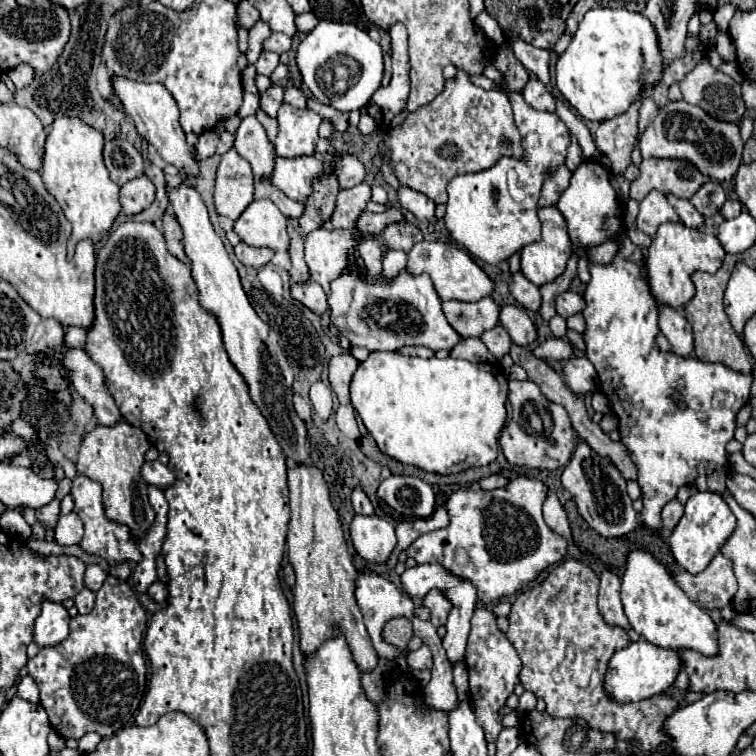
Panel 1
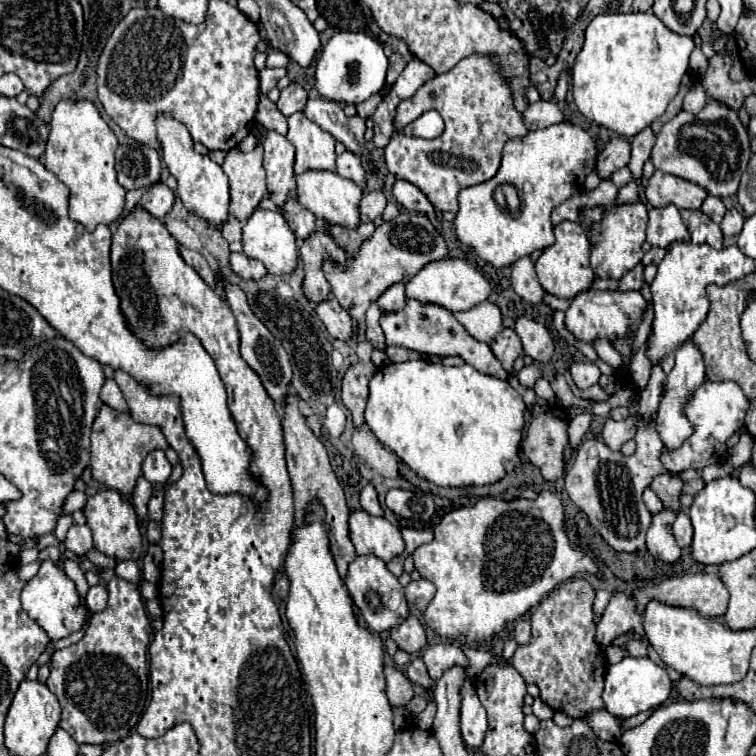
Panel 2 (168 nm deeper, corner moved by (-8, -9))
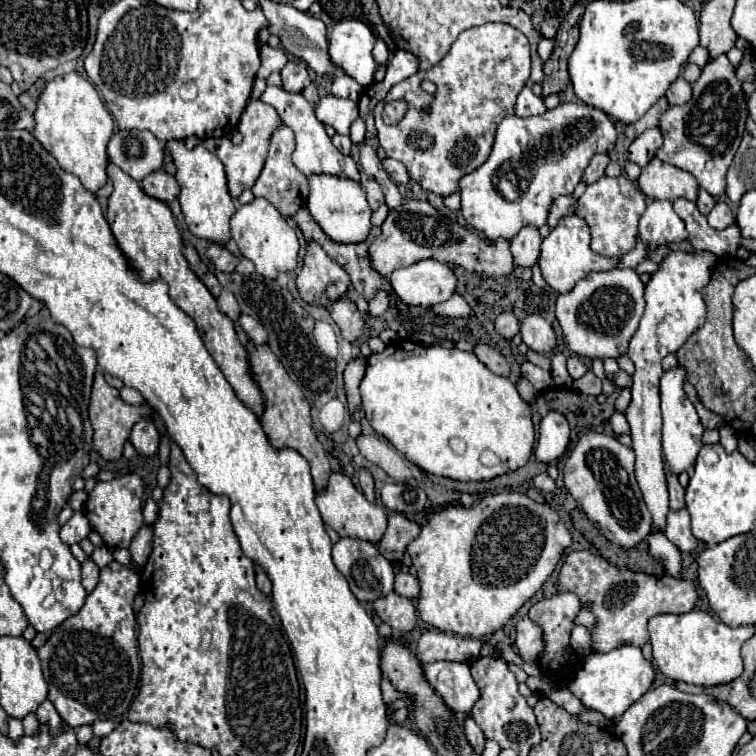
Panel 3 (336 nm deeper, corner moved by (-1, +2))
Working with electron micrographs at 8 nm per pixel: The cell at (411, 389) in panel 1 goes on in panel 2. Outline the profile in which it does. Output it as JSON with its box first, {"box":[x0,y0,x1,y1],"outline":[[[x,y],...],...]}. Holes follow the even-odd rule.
{"box":[366,360,524,486],"outline":[[[416,360],[416,362],[402,362],[402,364],[386,364],[380,368],[374,378],[370,380],[370,398],[366,404],[366,424],[372,428],[376,438],[390,448],[402,462],[406,462],[420,478],[434,482],[436,486],[482,486],[482,484],[494,484],[500,478],[504,478],[506,472],[514,470],[516,460],[518,460],[518,450],[520,450],[520,440],[522,440],[522,428],[524,428],[524,402],[520,400],[520,394],[508,384],[508,380],[500,380],[488,374],[478,372],[470,364],[462,366],[444,366],[444,364],[434,364],[428,360]]]}

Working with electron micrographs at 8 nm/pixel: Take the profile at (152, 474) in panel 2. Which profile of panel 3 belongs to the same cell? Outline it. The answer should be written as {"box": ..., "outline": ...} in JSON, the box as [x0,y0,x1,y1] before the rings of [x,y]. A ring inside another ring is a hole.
{"box":[129,417,159,455],"outline":[[[143,417],[141,421],[137,421],[131,429],[129,441],[133,443],[135,451],[139,455],[155,455],[157,447],[159,447],[159,431],[155,427],[155,423],[149,417]]]}

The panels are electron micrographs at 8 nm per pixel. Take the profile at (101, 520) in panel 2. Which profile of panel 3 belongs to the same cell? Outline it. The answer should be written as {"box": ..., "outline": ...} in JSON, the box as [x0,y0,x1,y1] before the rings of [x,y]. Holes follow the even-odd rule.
{"box":[85,473,145,549],"outline":[[[131,473],[131,475],[117,477],[117,479],[105,481],[105,483],[101,481],[89,493],[89,499],[85,503],[85,513],[89,517],[91,527],[103,537],[107,547],[111,547],[111,549],[129,547],[135,533],[143,527],[143,515],[141,515],[143,491],[145,491],[143,477],[137,473]]]}

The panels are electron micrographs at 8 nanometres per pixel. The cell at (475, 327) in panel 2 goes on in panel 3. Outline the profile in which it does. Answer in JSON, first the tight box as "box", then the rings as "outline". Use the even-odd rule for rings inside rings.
{"box":[429,293,471,317],"outline":[[[453,293],[447,301],[443,303],[437,303],[429,309],[433,315],[441,315],[441,317],[469,317],[471,315],[471,309],[467,305],[467,301],[459,295],[459,293]]]}

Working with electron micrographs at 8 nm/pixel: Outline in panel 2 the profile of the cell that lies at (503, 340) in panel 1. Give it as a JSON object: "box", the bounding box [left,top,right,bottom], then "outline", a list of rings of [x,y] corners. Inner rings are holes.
{"box":[490,328,522,374],"outline":[[[504,328],[504,330],[492,340],[490,348],[492,348],[494,356],[502,362],[504,370],[506,370],[508,374],[512,374],[512,372],[514,372],[514,368],[512,368],[512,366],[514,366],[514,360],[516,360],[518,356],[522,356],[522,342],[520,342],[518,334],[516,334],[512,328]]]}

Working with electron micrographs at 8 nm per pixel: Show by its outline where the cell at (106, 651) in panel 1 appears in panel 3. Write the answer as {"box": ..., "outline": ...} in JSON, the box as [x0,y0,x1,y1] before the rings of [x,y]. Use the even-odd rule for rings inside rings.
{"box":[37,561,141,729],"outline":[[[111,561],[107,567],[101,569],[99,583],[87,595],[85,605],[75,615],[65,619],[51,633],[45,645],[37,649],[43,665],[45,681],[49,683],[47,699],[55,705],[61,719],[73,729],[81,725],[91,725],[97,719],[121,719],[137,693],[139,671],[141,671],[139,653],[137,653],[137,635],[135,635],[137,621],[133,613],[133,599],[137,591],[139,591],[139,575],[133,569],[117,561]]]}

